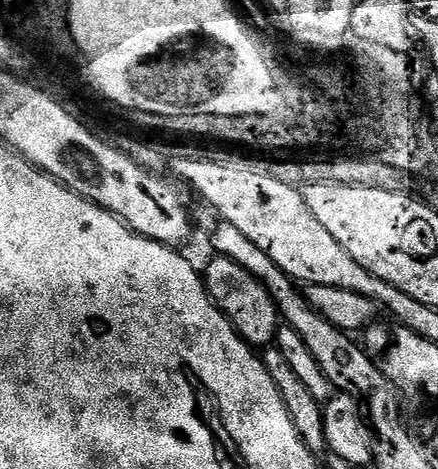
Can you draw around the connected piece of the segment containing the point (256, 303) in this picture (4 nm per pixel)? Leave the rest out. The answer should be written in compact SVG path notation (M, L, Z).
M217 255L212 259L214 261L203 269L205 290L209 293L209 297L244 341L254 347L272 346L277 339L277 330L283 325L283 318L277 312L273 294L262 281L251 275L251 271L247 271L231 258Z

